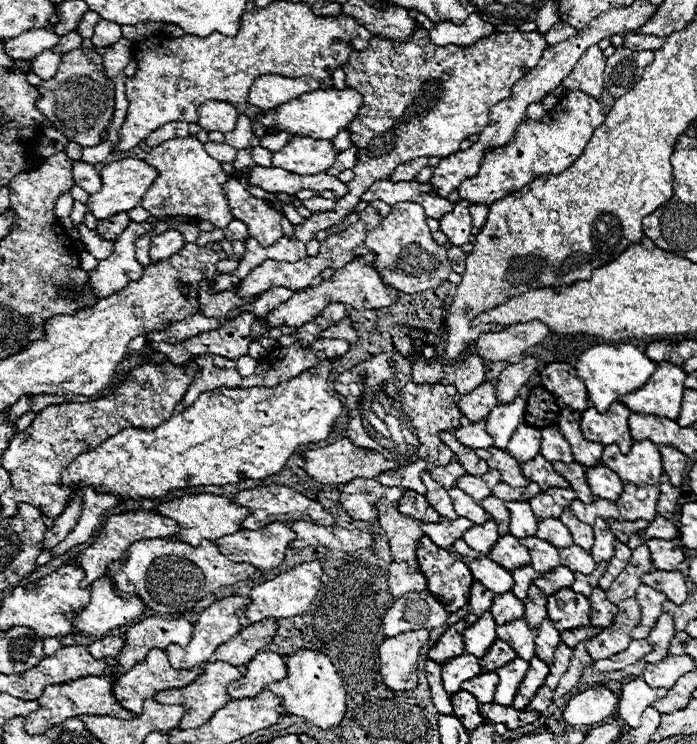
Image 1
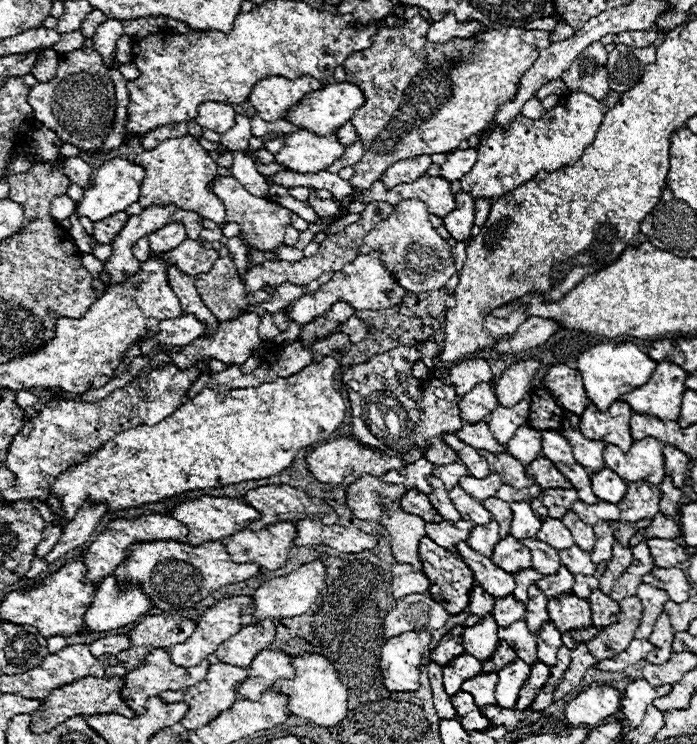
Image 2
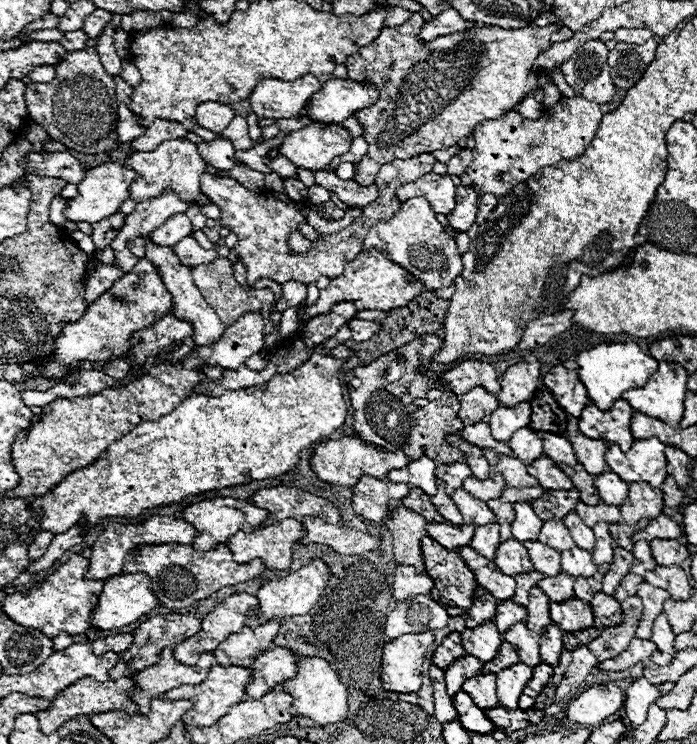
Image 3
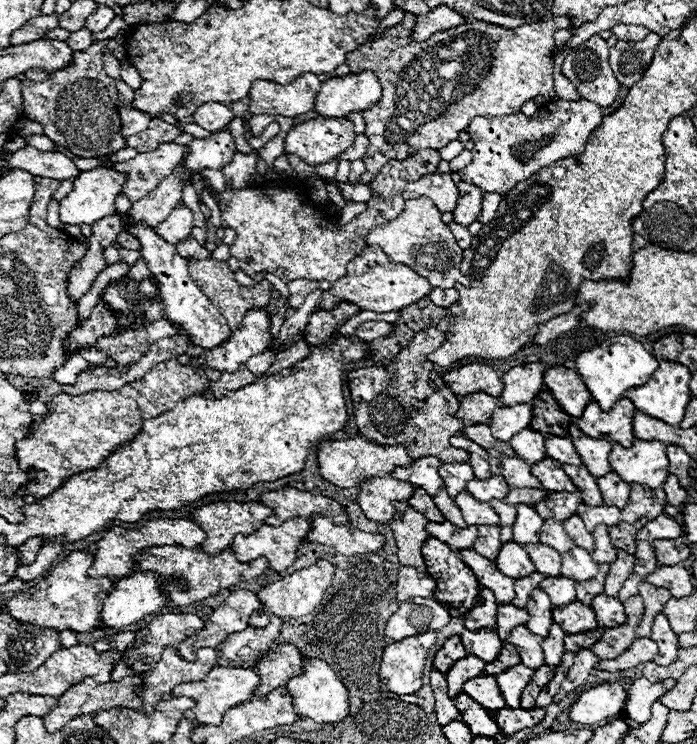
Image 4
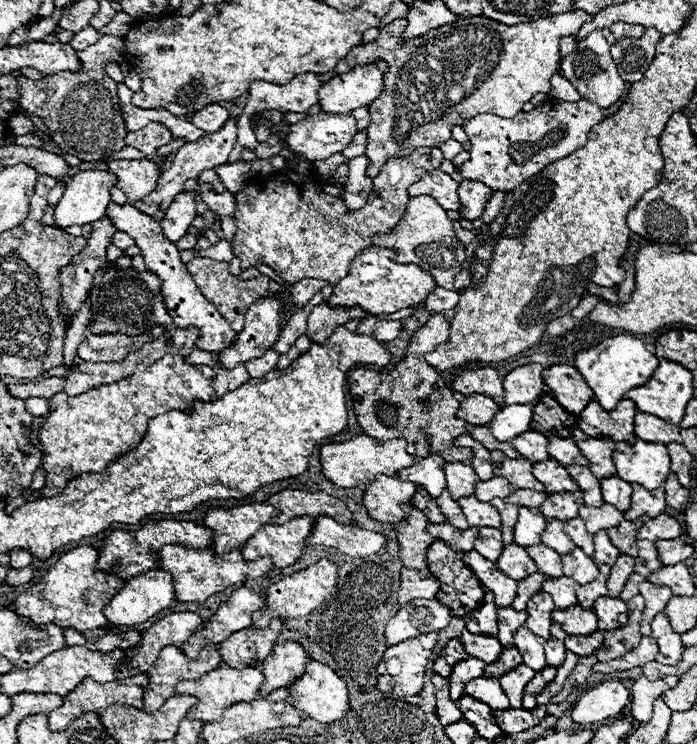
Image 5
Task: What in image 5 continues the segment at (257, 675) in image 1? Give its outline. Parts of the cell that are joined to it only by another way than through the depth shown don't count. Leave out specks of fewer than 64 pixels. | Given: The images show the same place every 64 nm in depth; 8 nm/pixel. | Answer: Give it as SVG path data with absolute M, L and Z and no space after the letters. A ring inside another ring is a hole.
M280 642L274 646L272 654L262 662L260 670L264 674L264 684L260 686L260 696L266 696L278 688L288 688L306 668L306 652L296 642Z

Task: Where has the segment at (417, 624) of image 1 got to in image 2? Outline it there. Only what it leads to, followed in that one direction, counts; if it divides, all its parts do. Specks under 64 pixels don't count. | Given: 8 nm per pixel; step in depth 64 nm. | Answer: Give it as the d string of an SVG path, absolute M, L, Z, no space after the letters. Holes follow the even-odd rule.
M428 592L422 596L404 596L402 600L396 600L396 606L388 612L384 634L386 638L392 638L410 630L436 630L446 624L448 616L450 614L432 600Z

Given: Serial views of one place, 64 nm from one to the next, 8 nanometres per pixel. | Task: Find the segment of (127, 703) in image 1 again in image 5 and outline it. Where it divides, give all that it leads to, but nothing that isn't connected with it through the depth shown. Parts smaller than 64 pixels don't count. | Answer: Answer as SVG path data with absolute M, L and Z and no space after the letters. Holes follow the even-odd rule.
M218 644L204 646L196 660L190 660L176 646L166 646L160 652L158 662L148 670L148 686L144 692L144 712L152 714L160 708L164 700L176 694L176 684L180 680L196 680L210 672L210 668L218 668L222 664Z

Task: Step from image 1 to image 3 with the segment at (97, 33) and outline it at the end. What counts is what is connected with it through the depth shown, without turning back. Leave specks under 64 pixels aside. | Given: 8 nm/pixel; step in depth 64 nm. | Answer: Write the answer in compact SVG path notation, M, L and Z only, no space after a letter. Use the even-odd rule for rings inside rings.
M114 14L112 20L96 40L96 50L100 54L100 60L102 60L104 68L106 68L106 72L110 72L110 76L120 74L120 64L122 64L122 60L116 54L113 40L113 35L121 29L121 18L122 15Z

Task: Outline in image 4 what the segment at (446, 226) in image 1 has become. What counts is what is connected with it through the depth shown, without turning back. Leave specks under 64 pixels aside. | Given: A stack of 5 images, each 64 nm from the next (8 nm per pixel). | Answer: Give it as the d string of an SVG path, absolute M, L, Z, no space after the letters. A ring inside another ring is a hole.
M458 182L458 204L454 210L454 222L468 228L480 216L482 198L484 198L484 192L478 186Z

